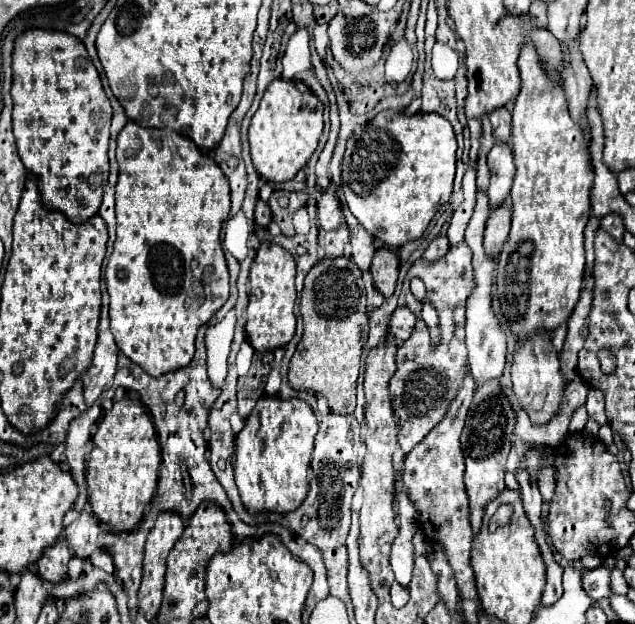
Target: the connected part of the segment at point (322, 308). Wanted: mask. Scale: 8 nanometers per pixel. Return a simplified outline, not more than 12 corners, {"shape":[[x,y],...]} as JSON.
{"shape":[[351,257],[321,259],[301,293],[289,367],[355,411],[367,303]]}

